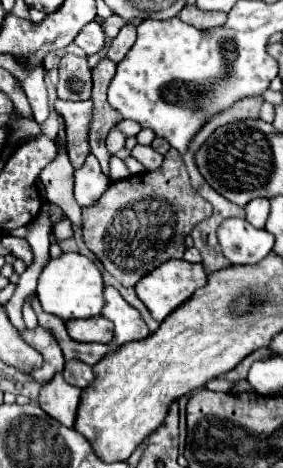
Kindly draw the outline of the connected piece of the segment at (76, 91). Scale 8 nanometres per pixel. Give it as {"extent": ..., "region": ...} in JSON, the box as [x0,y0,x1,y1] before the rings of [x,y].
{"extent":[57,55,91,101],"region":[[[65,55],[61,59],[57,97],[65,101],[83,101],[91,97],[91,67],[85,57]]]}

